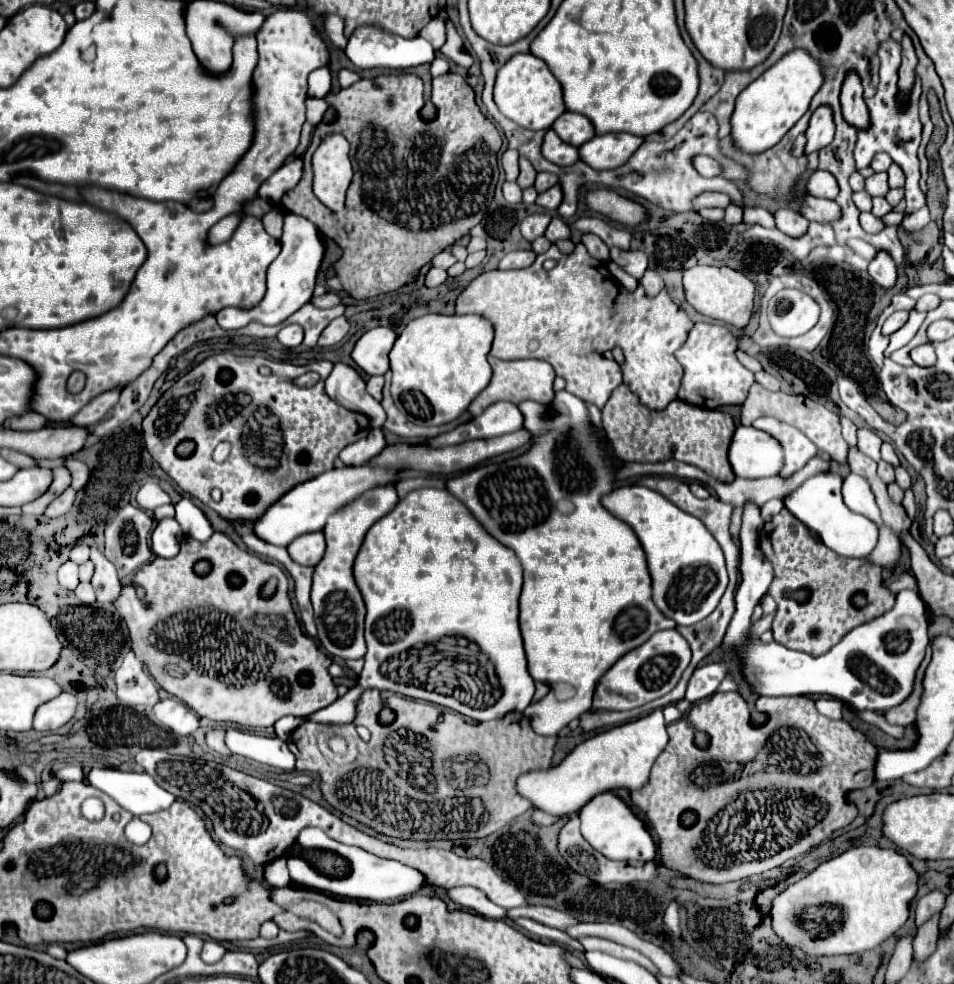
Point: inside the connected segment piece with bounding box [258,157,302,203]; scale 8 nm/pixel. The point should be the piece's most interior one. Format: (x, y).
(287, 177)

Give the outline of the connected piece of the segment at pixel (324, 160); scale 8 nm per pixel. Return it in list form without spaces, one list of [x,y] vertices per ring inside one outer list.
[[[328,135],[312,157],[314,193],[335,213],[344,210],[346,189],[352,181],[352,165],[348,157],[350,145],[342,135]]]

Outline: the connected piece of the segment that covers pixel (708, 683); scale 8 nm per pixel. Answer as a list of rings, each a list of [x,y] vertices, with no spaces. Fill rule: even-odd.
[[[712,663],[712,665],[698,667],[688,681],[688,689],[686,689],[684,699],[688,699],[690,703],[696,703],[700,699],[710,697],[712,693],[716,693],[716,689],[724,677],[726,677],[724,663]]]

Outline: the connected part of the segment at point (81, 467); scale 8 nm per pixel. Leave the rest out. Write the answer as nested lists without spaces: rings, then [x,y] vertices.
[[[68,459],[66,465],[68,465],[68,469],[72,473],[72,479],[74,479],[72,487],[76,491],[83,490],[88,485],[88,481],[90,481],[90,469],[88,469],[88,465],[82,463],[82,461],[78,461],[78,459]]]

